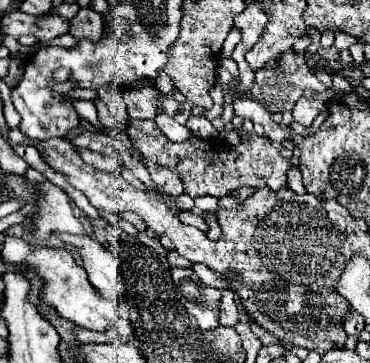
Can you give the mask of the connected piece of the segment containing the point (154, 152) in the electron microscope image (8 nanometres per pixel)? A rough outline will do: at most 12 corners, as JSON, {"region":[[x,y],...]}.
{"region":[[132,120],[132,146],[174,170],[192,198],[286,184],[290,160],[266,136],[238,146],[190,136],[170,142]]}

